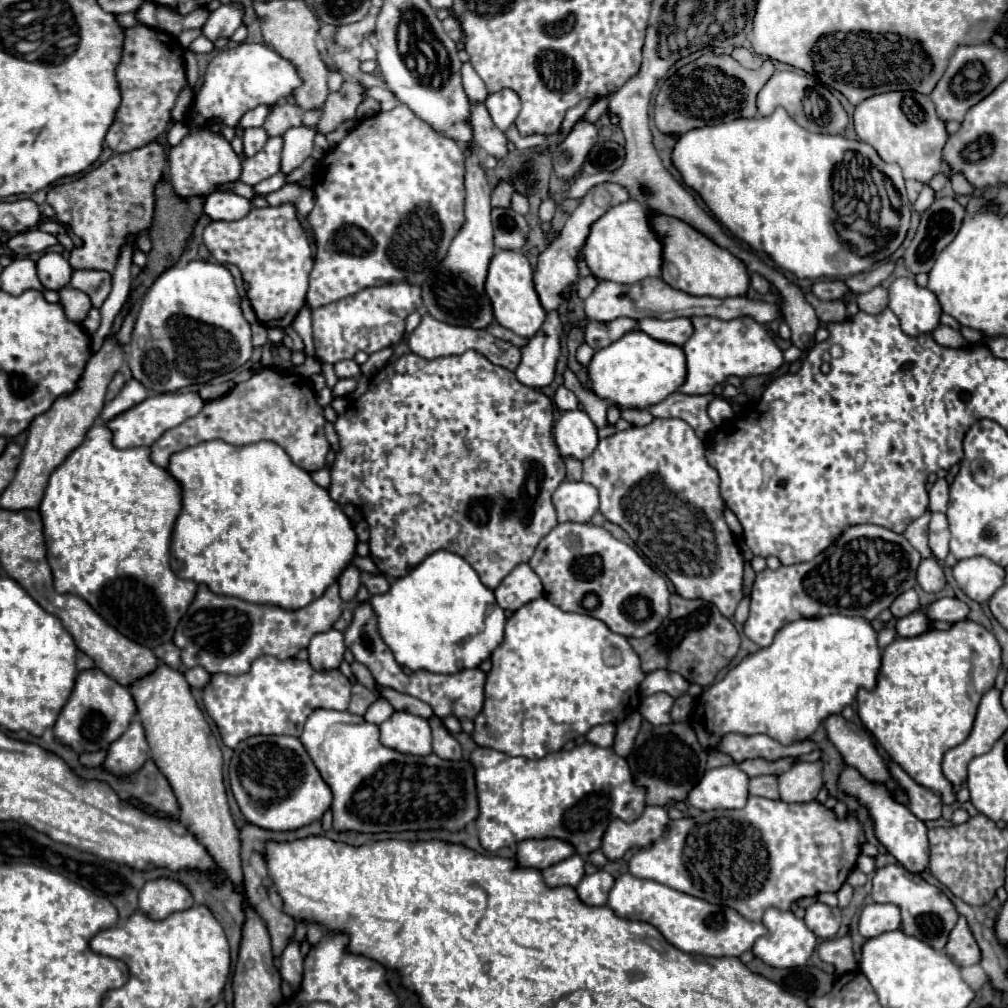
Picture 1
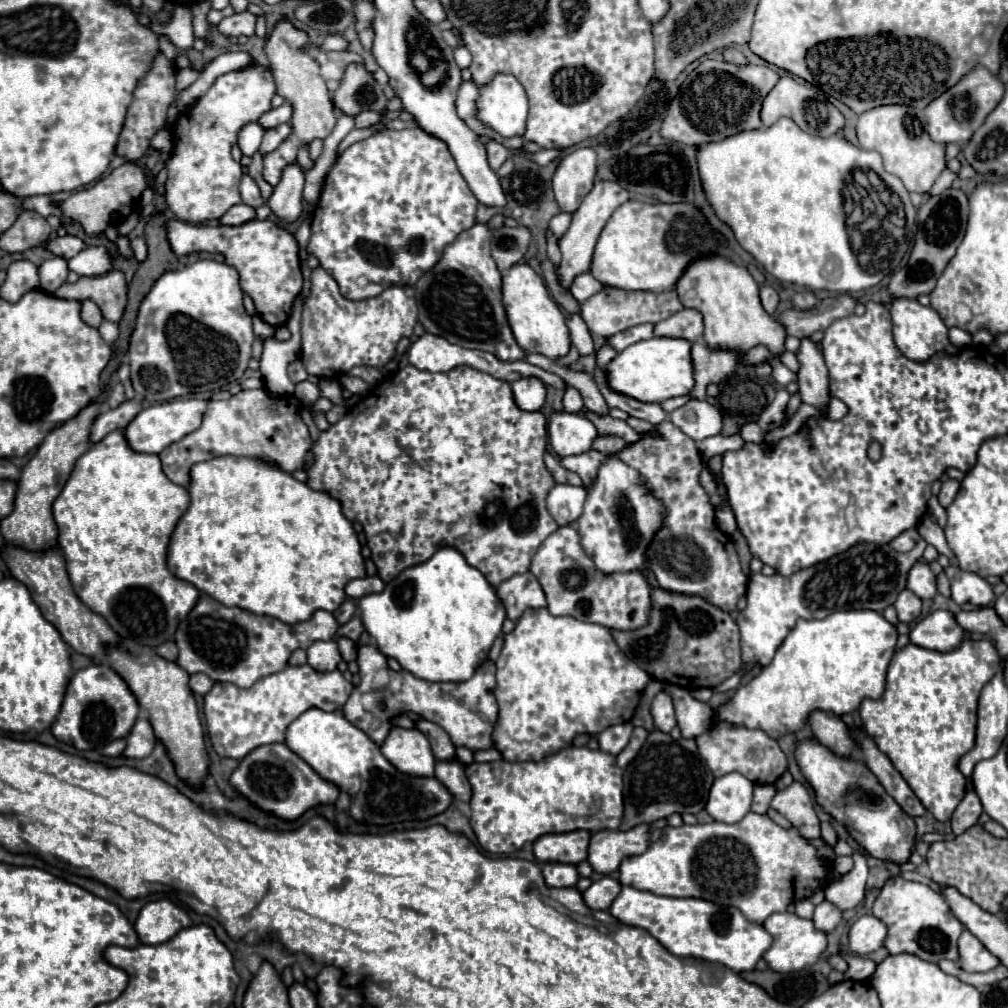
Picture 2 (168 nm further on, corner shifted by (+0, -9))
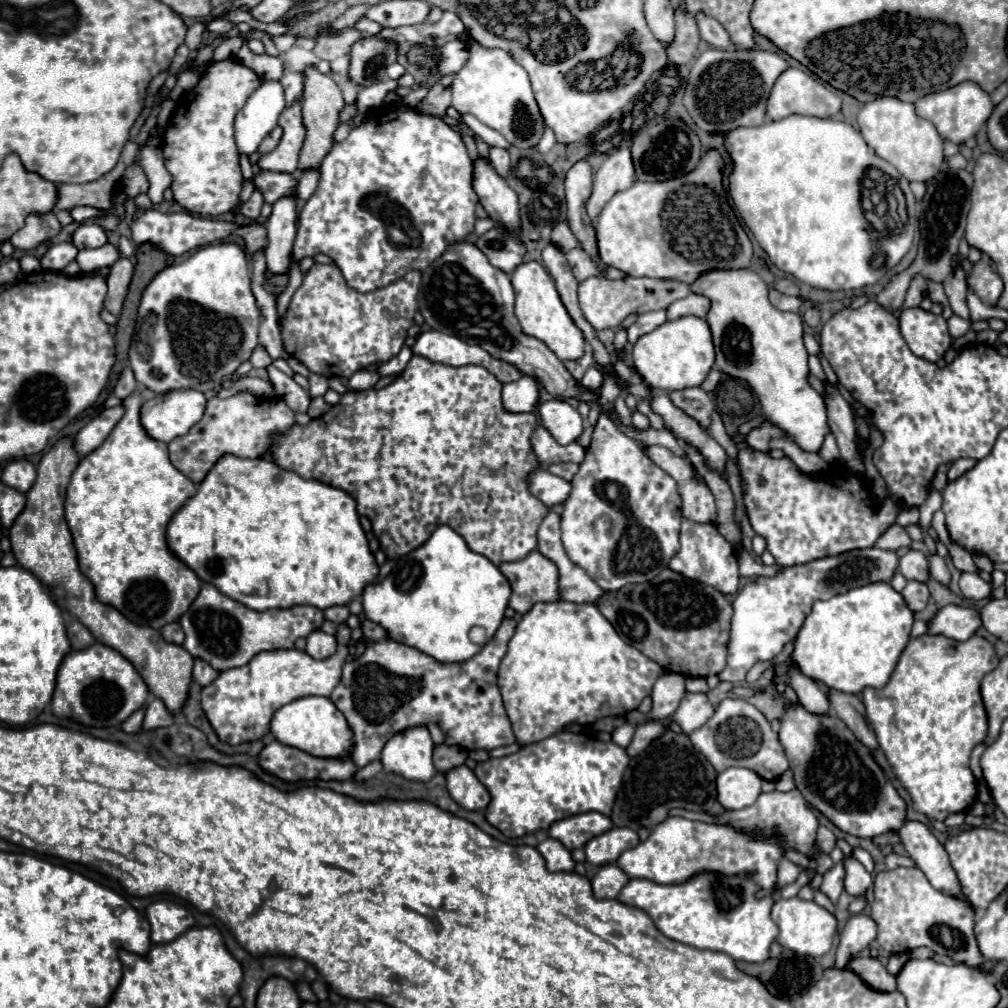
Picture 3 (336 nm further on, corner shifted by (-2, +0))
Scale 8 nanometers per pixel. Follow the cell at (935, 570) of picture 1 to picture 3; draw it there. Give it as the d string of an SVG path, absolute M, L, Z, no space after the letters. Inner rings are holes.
M908 551L906 555L900 557L898 571L908 581L926 583L930 579L930 563L928 563L928 557L924 553L920 553L920 551Z

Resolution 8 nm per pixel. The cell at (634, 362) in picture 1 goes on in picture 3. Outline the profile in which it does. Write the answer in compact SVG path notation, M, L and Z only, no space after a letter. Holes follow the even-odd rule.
M680 317L676 321L666 321L656 331L642 335L632 349L634 369L652 389L676 391L686 387L698 387L714 365L712 335L706 319Z

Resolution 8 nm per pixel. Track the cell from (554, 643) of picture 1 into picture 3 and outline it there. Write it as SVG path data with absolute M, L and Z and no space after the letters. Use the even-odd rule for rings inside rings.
M568 601L536 603L516 625L508 643L508 651L498 669L498 687L504 699L506 715L512 723L516 743L520 747L538 743L546 737L562 733L564 727L592 723L608 715L626 715L650 695L662 667L624 643L614 627L602 617L596 605L576 605Z

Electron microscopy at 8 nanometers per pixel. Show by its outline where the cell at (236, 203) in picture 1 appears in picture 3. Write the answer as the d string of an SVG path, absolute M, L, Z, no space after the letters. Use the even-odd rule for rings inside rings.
M256 189L256 191L252 193L252 197L250 197L246 203L240 205L240 213L242 213L244 217L248 217L248 219L258 219L258 217L260 217L262 203L264 203L264 199L262 199L260 191Z

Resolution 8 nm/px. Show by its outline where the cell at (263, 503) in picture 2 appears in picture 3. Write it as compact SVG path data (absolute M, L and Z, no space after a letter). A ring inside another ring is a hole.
M222 455L212 465L212 469L204 477L204 481L198 485L196 495L190 497L180 507L180 511L172 517L172 521L168 525L168 547L202 581L214 585L220 593L228 595L230 599L236 599L238 603L244 603L246 607L252 607L254 611L290 609L290 607L296 607L296 605L312 605L312 607L318 607L318 609L328 609L332 605L346 605L354 597L362 595L364 587L368 583L372 583L374 577L378 575L378 565L374 561L374 555L370 553L366 533L364 533L364 529L360 527L360 521L358 521L356 501L346 491L340 491L340 489L336 489L332 485L326 485L322 481L316 481L316 479L302 479L298 473L286 471L286 469L278 467L274 461L264 459L264 457L260 457L260 459L242 459L242 457L236 457L236 455Z

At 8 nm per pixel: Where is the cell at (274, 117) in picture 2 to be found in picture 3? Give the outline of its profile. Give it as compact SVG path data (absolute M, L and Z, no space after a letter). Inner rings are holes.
M286 73L280 79L284 91L286 91L286 107L294 105L302 97L302 75L300 73Z

